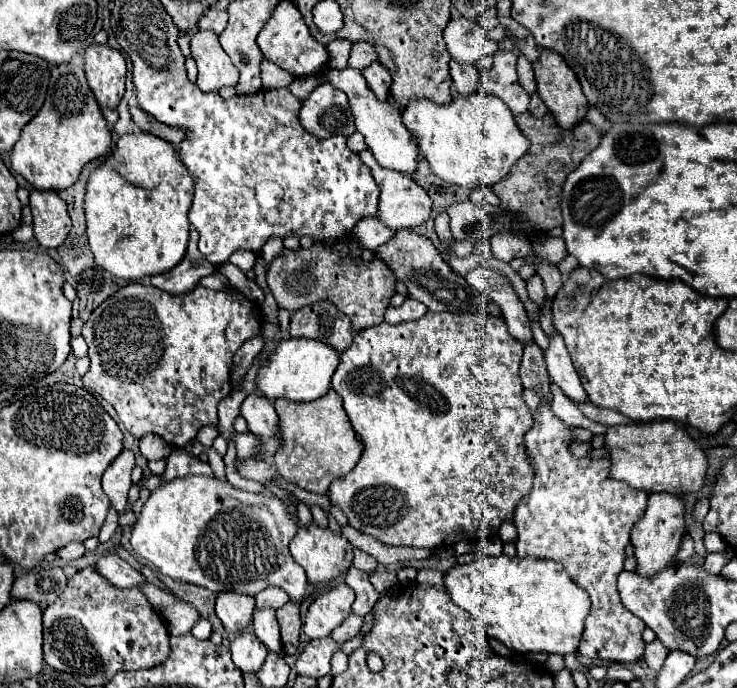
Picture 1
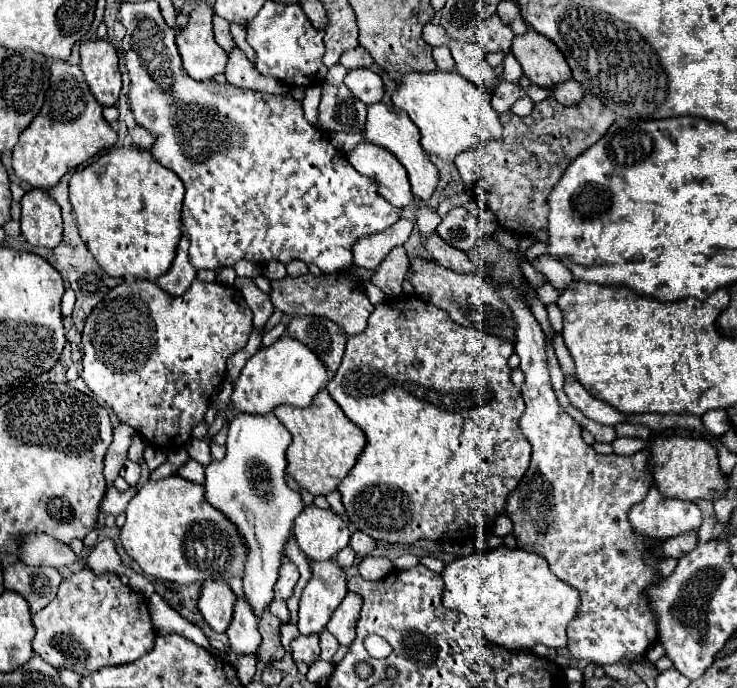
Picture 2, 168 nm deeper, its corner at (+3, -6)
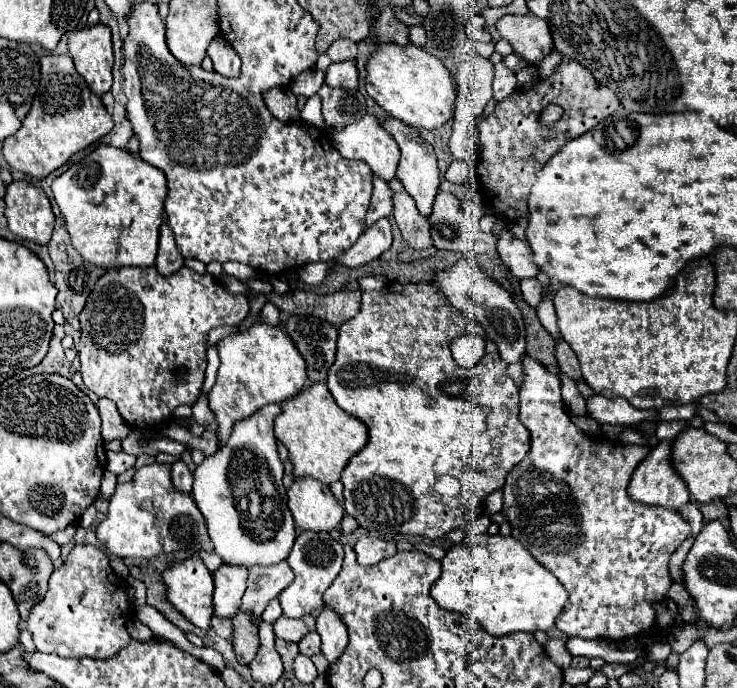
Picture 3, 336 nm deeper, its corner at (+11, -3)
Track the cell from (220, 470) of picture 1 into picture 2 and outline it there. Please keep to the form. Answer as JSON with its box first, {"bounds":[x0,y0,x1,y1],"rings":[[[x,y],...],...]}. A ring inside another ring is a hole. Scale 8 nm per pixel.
{"bounds":[205,412,304,618],"rings":[[[272,412],[268,416],[236,414],[228,426],[226,458],[205,468],[206,500],[224,512],[246,540],[248,562],[242,582],[246,600],[256,618],[260,618],[274,600],[274,584],[280,558],[284,556],[284,542],[292,534],[296,516],[304,510],[300,494],[292,492],[284,480],[286,448],[290,442],[290,432]]]}

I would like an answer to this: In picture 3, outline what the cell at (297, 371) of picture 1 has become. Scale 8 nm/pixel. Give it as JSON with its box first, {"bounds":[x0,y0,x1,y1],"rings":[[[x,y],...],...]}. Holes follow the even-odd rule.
{"bounds":[208,321,306,445],"rings":[[[256,321],[236,335],[226,335],[216,343],[216,349],[220,367],[216,383],[208,393],[208,407],[218,421],[218,445],[224,445],[236,421],[250,417],[266,403],[282,403],[302,391],[306,381],[306,361],[282,329],[262,321]]]}

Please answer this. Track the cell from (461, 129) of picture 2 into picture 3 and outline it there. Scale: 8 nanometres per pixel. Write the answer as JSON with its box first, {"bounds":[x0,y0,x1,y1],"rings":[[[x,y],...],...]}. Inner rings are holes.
{"bounds":[366,43,458,131],"rings":[[[378,43],[368,57],[366,73],[368,95],[392,117],[404,121],[406,125],[432,131],[442,127],[454,113],[454,101],[458,95],[456,81],[436,57],[414,43]]]}

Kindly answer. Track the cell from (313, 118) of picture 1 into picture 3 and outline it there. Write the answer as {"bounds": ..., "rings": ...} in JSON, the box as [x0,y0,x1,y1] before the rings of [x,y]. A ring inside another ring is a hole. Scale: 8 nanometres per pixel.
{"bounds":[322,85,366,127],"rings":[[[322,85],[322,117],[326,127],[346,127],[366,115],[366,101],[358,91],[332,89]]]}

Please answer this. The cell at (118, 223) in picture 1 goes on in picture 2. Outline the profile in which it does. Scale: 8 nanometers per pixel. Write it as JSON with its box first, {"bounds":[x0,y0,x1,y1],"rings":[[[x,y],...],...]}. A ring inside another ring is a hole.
{"bounds":[70,148,184,280],"rings":[[[110,148],[90,166],[76,170],[70,178],[70,202],[76,214],[78,230],[98,266],[112,278],[126,280],[156,280],[172,266],[176,244],[182,236],[182,200],[184,184],[160,162],[154,160],[150,150],[144,148]]]}

